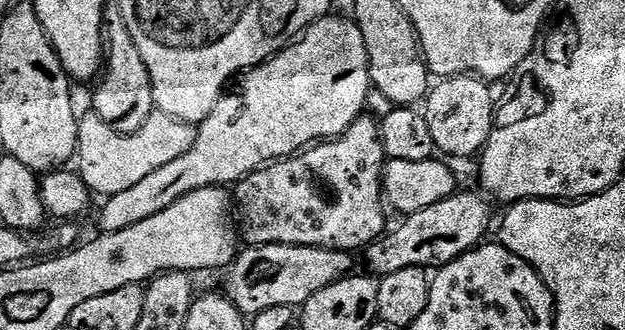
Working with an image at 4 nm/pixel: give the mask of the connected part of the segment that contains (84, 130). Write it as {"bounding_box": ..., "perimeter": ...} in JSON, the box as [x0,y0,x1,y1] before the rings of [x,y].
{"bounding_box":[78,111,198,199],"perimeter":[[[154,111],[144,126],[133,133],[114,131],[102,119],[95,115],[81,116],[78,131],[78,172],[93,194],[101,193],[104,199],[118,195],[118,191],[130,191],[134,183],[142,183],[150,171],[174,163],[178,155],[186,155],[194,147],[198,132],[195,124],[179,121],[170,115]]]}

